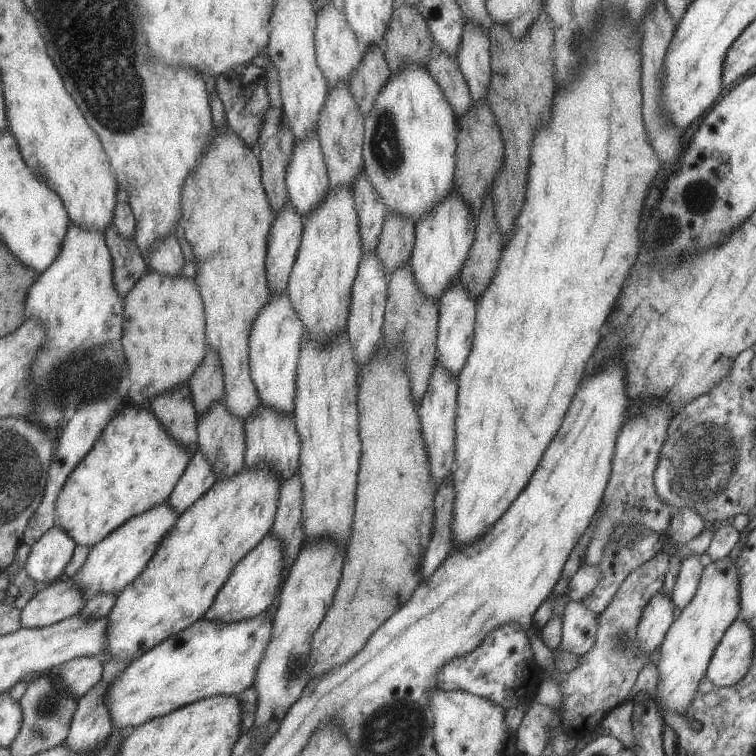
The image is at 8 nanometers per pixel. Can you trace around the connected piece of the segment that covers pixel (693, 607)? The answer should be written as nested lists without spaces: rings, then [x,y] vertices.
[[[724,557],[703,568],[695,595],[671,622],[664,640],[658,647],[658,678],[654,698],[658,710],[664,709],[683,715],[690,708],[702,678],[706,677],[710,659],[719,640],[737,619],[740,607],[735,561]]]

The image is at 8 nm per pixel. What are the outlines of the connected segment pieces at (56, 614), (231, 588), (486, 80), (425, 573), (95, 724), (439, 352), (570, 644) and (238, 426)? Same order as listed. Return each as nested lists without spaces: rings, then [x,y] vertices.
[[[63,576],[55,583],[37,588],[33,598],[20,610],[20,626],[44,628],[80,612],[86,600],[69,578]]]
[[[267,534],[234,568],[214,597],[204,618],[217,623],[237,623],[261,615],[278,596],[282,584],[284,555],[280,543]]]
[[[468,21],[464,25],[460,48],[455,56],[472,102],[479,105],[486,99],[491,79],[489,40],[482,29]]]
[[[450,476],[435,488],[435,516],[433,516],[432,532],[425,554],[421,558],[421,576],[429,578],[435,568],[440,566],[453,552],[453,542],[450,536],[452,524],[452,505],[454,491]]]
[[[122,659],[111,661],[102,660],[102,662],[103,669],[101,679],[99,679],[95,686],[83,697],[76,699],[76,710],[74,711],[68,734],[64,741],[64,746],[71,753],[89,753],[91,749],[95,749],[114,732],[114,727],[111,725],[106,707],[102,704],[102,697],[110,682],[113,681],[131,661]]]
[[[457,280],[447,288],[438,304],[438,324],[436,337],[436,362],[442,365],[453,377],[457,377],[469,357],[474,338],[474,325],[476,316],[476,302]]]
[[[569,601],[561,616],[562,634],[558,649],[565,650],[566,653],[570,653],[577,658],[585,655],[595,643],[598,628],[598,616],[599,615],[590,612],[581,601]]]
[[[218,399],[204,414],[197,418],[198,450],[204,455],[217,480],[232,478],[244,466],[244,422],[232,416]]]

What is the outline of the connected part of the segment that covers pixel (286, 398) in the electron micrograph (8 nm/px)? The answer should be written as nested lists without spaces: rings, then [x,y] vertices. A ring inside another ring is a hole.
[[[286,292],[281,295],[270,294],[267,303],[254,319],[248,339],[248,370],[261,404],[267,404],[279,412],[293,414],[296,369],[303,336],[304,329],[291,307]]]

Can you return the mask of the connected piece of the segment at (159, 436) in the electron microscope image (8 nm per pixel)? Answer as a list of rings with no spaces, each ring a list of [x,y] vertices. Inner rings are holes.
[[[125,403],[65,480],[54,503],[56,523],[75,545],[91,549],[133,516],[166,502],[192,454],[166,434],[147,406]]]

